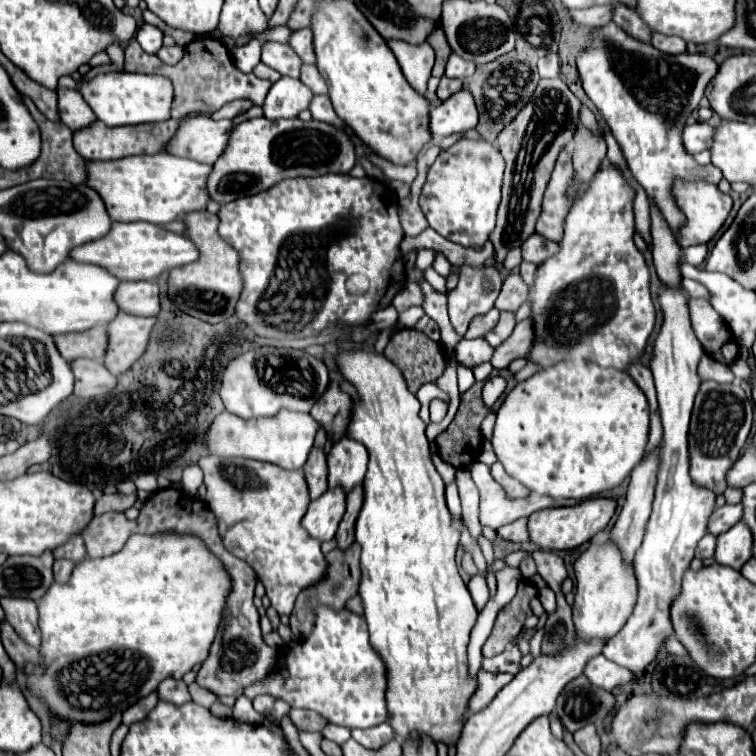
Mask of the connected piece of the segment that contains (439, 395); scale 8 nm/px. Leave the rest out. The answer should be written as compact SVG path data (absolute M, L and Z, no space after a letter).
M426 382L426 384L422 384L422 388L416 392L416 398L420 400L420 404L422 404L422 410L420 410L420 418L428 424L430 422L430 412L428 412L428 406L430 406L430 402L432 400L442 400L442 402L450 402L450 398L448 398L448 394L444 392L444 390L440 390L434 382Z

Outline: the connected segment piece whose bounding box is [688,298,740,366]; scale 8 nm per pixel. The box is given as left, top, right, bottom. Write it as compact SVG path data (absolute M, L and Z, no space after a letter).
M690 298L688 306L692 328L696 332L696 338L704 346L706 354L718 360L720 364L730 366L738 358L740 346L734 340L734 334L728 328L726 320L710 306L708 300Z

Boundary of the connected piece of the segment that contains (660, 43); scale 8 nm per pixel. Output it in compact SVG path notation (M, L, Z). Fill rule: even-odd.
M652 34L652 46L666 54L680 54L686 50L686 42L678 36L662 36L662 34Z

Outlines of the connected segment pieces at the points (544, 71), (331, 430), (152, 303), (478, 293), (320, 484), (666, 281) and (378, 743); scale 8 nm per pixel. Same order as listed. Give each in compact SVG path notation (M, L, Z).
M552 52L538 60L538 72L542 78L556 78L560 74L560 60L558 54Z
M332 380L326 394L310 410L310 416L320 424L320 428L326 430L328 440L336 444L346 432L346 422L350 416L350 396L346 396L340 390L338 382Z
M120 282L116 302L122 312L134 316L158 316L160 288L156 282Z
M486 264L480 270L470 266L460 268L460 282L452 292L448 292L450 322L458 336L464 338L468 324L476 314L486 314L492 310L500 288L502 276L496 266Z
M312 448L308 462L304 464L304 476L306 476L310 500L316 500L318 496L322 496L328 490L328 484L326 484L326 454L322 450Z
M650 198L650 232L652 232L652 254L654 254L654 266L656 274L662 280L664 286L670 288L680 288L680 270L678 270L678 260L680 260L680 246L676 244L676 238L666 224L664 216L660 214L660 208L656 208L656 202Z
M382 722L374 728L366 728L366 730L352 730L352 738L356 742L360 742L364 748L368 750L380 750L384 744L396 740L398 736L394 736L394 730L390 728L388 722Z

